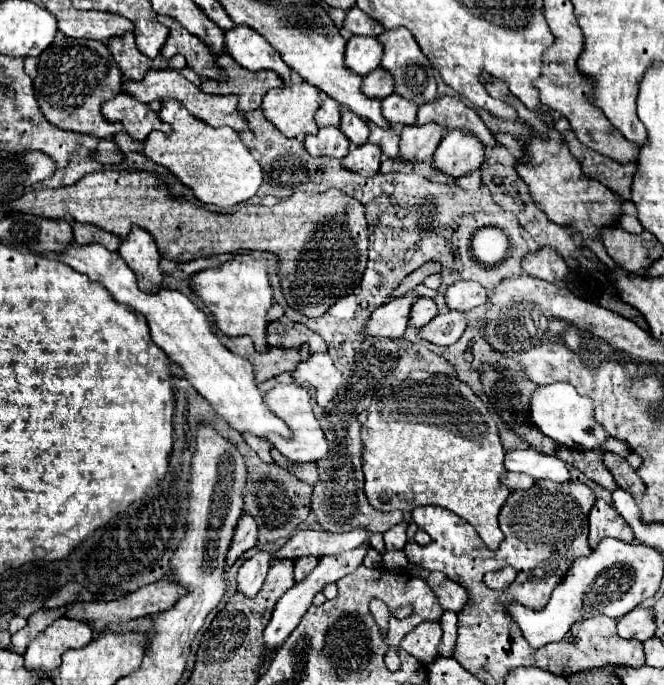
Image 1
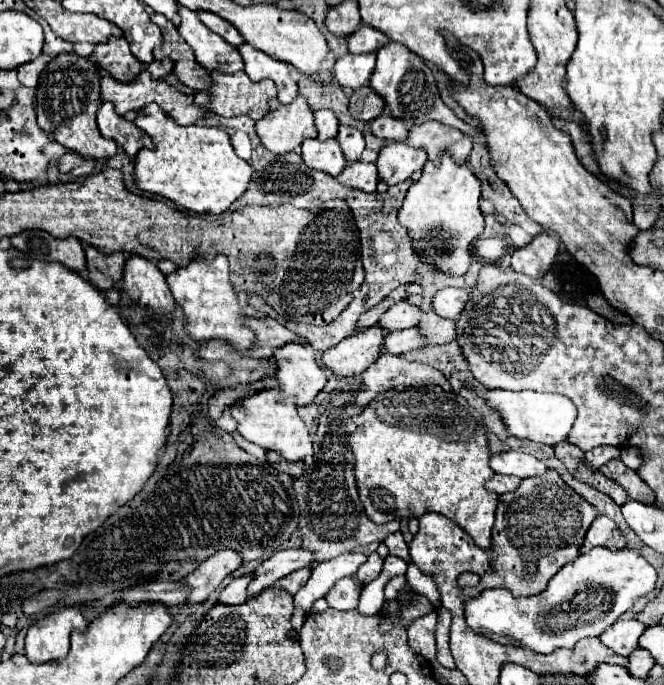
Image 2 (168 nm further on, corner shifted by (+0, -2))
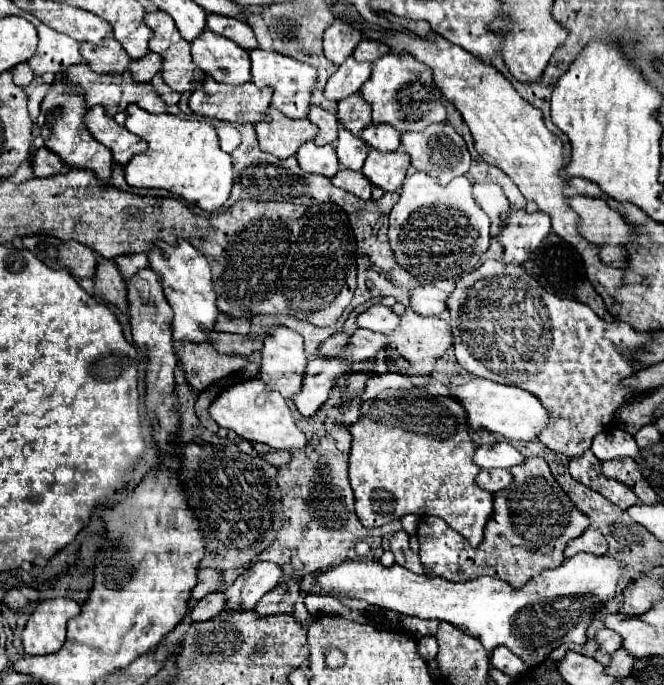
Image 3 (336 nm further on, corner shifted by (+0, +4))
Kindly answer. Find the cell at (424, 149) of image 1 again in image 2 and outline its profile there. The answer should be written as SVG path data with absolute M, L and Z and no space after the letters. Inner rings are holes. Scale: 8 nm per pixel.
M390 142L380 150L376 160L378 176L392 186L410 178L416 170L422 170L426 160L424 148L412 148L406 142Z

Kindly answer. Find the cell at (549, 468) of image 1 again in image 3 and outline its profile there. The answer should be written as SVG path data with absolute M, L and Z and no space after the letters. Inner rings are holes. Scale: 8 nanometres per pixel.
M496 442L496 444L482 444L478 446L476 454L474 454L474 462L480 468L512 468L516 464L520 464L524 460L524 456L508 442Z

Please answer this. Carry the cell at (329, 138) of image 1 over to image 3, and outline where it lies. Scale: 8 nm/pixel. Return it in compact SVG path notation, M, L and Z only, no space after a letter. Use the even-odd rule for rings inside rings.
M306 142L296 152L296 160L298 160L298 164L300 164L300 168L304 172L322 174L326 178L332 178L338 172L338 168L340 168L336 152L334 152L334 148L330 144L318 148L316 144Z

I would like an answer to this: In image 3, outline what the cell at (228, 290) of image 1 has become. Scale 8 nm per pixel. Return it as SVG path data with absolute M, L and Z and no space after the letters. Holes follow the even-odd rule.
M180 238L176 246L168 246L164 242L156 244L148 252L148 268L160 276L164 296L174 310L174 318L172 318L174 340L206 342L206 330L212 330L218 316L208 260L192 244Z

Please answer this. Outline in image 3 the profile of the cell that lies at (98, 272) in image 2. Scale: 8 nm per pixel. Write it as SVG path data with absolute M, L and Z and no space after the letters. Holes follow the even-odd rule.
M104 260L104 264L98 264L94 284L96 284L96 296L100 300L104 300L106 304L114 304L124 314L128 314L126 282L122 280L122 276L118 276L118 268L114 268L112 260Z

